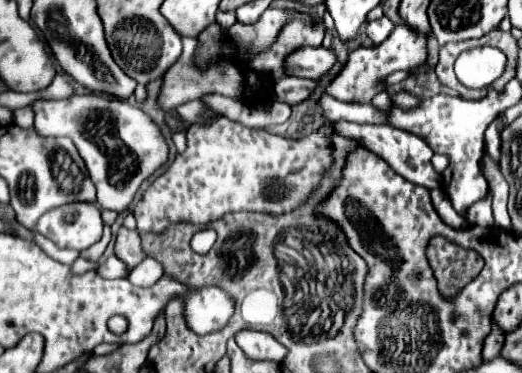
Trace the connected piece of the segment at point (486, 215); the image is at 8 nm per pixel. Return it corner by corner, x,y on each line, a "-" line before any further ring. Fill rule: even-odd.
489,190
487,196
476,202
467,211
467,223
469,225
493,225
493,215
491,215
492,193

